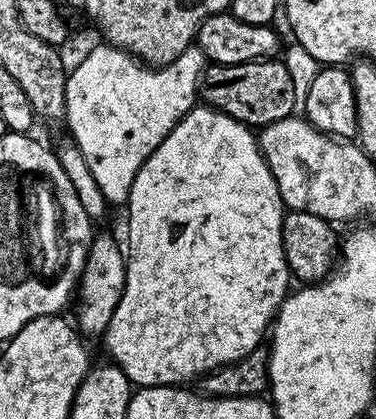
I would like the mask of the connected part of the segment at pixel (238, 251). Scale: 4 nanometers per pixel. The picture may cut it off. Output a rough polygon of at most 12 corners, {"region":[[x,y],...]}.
{"region":[[192,108],[133,178],[110,359],[183,386],[293,277],[250,127]]}

